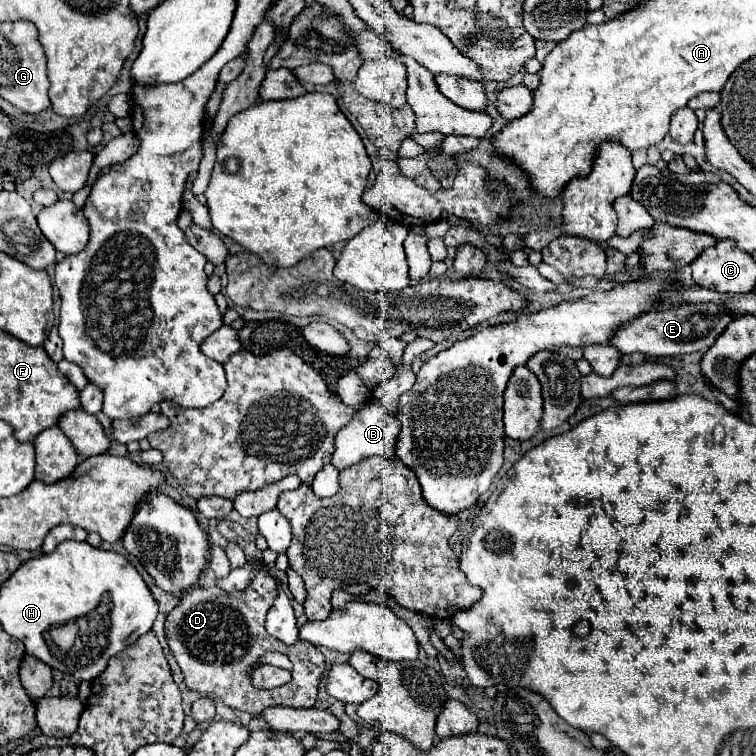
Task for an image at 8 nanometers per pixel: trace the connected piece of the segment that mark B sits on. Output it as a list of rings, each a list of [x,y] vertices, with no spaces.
[[[369,399],[367,405],[363,405],[355,415],[353,419],[341,427],[335,435],[335,451],[333,451],[333,459],[331,463],[337,467],[337,469],[345,469],[349,465],[355,465],[363,459],[369,459],[369,457],[395,457],[395,441],[397,441],[397,435],[401,431],[401,423],[395,415],[391,415],[389,411],[385,411],[377,401]]]

